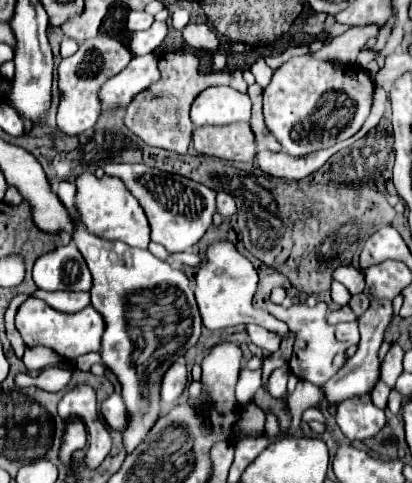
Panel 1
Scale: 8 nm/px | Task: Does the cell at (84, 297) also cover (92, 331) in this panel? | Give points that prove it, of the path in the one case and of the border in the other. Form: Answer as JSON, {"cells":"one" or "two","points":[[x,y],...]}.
{"cells":"two","points":[[32,295],[35,298],[44,300],[52,308],[65,313],[74,313],[91,305]]}

